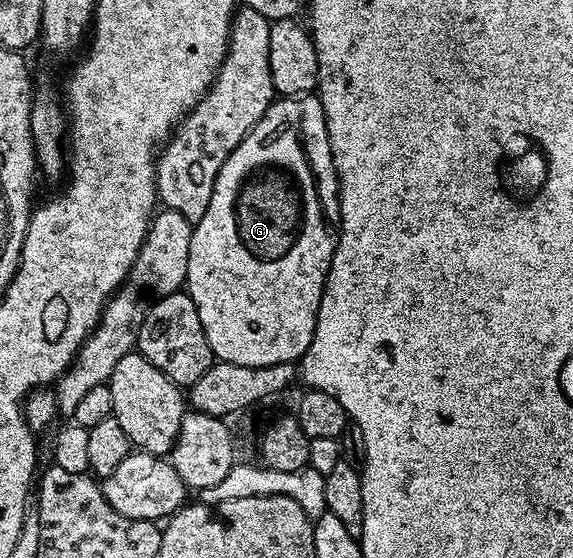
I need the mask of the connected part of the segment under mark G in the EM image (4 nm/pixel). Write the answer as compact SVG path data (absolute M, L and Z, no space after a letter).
M314 93L301 94L298 96L279 96L271 103L269 109L265 112L265 116L261 116L261 120L257 120L257 124L245 136L245 140L241 140L241 144L237 144L237 148L233 148L233 152L229 156L229 160L225 160L225 164L221 164L221 172L217 172L217 184L213 184L213 196L209 196L209 208L205 208L205 216L201 216L201 220L194 223L191 239L189 240L189 268L187 269L187 281L185 283L186 293L191 295L193 304L197 304L197 316L201 316L201 328L205 328L205 340L209 340L209 348L214 352L216 359L221 362L232 362L233 364L241 364L242 366L272 366L273 364L281 364L282 362L298 363L302 359L304 352L309 348L309 344L313 340L313 332L317 324L317 312L321 304L321 296L325 288L325 280L327 273L331 267L333 260L333 252L339 243L339 177L335 174L335 165L333 164L333 155L329 148L329 132L325 124L325 112L323 106L319 103L318 97Z

